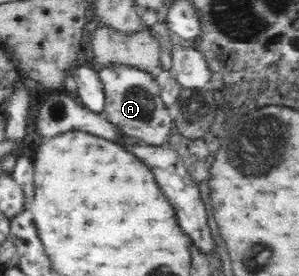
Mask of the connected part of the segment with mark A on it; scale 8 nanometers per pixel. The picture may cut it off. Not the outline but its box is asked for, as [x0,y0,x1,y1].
[98,65,175,145]

